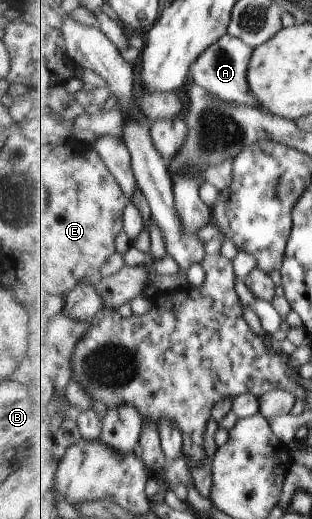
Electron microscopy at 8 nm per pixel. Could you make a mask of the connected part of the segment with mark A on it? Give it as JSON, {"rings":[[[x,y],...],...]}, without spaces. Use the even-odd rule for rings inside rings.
{"rings":[[[226,34],[220,41],[214,43],[193,63],[189,76],[191,81],[202,85],[210,93],[218,95],[224,101],[238,103],[240,105],[252,105],[260,108],[258,99],[250,91],[248,85],[248,67],[254,50],[248,47],[242,39],[234,35]]]}

